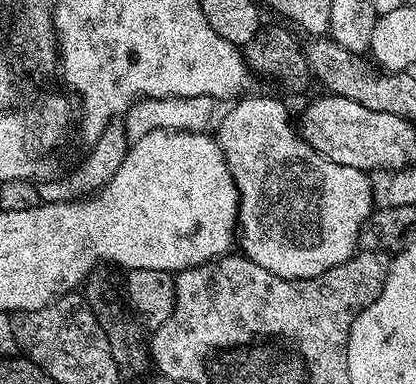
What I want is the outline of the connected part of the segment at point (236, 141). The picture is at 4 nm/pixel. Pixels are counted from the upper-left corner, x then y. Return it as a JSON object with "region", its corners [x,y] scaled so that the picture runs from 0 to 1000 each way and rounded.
{"region":[[[613,245],[558,266],[555,292],[534,302],[522,331],[526,385],[546,414],[565,490],[575,495],[570,581],[579,594],[579,633],[584,622],[582,661],[666,721],[762,721],[856,661],[868,586],[906,529],[892,500],[894,458],[856,435],[810,430],[810,419],[796,419],[745,383],[704,328],[702,302],[700,310],[690,302],[690,279],[675,260]]]}

